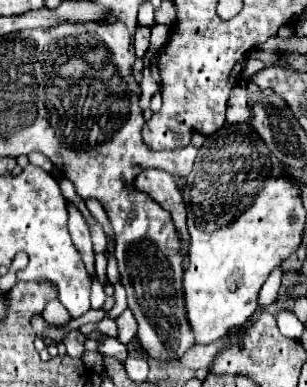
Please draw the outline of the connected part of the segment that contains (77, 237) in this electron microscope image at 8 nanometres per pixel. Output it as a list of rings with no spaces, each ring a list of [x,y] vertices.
[[[68,204],[70,208],[70,236],[72,236],[72,242],[76,246],[76,250],[82,254],[82,260],[84,260],[84,266],[90,274],[90,278],[94,278],[94,252],[92,252],[92,240],[90,240],[90,232],[88,232],[88,226],[86,226],[86,220],[82,218],[82,212],[74,206],[74,204]]]

